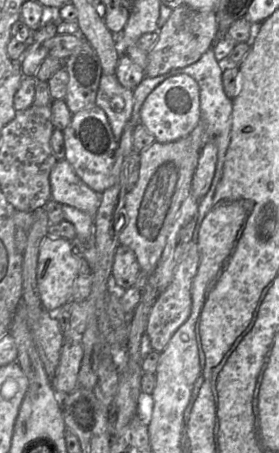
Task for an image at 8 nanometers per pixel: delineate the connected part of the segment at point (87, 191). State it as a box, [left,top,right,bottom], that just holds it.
[50,160,100,216]

